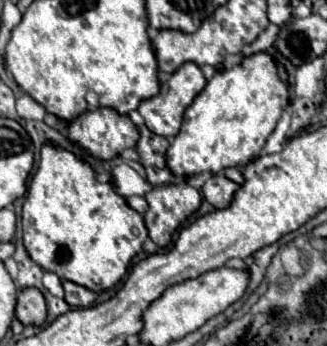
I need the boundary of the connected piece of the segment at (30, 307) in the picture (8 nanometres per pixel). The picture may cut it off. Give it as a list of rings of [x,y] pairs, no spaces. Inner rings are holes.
[[[27,287],[19,293],[17,297],[17,319],[27,327],[27,325],[43,325],[47,317],[47,307],[45,307],[45,297],[39,289]]]

